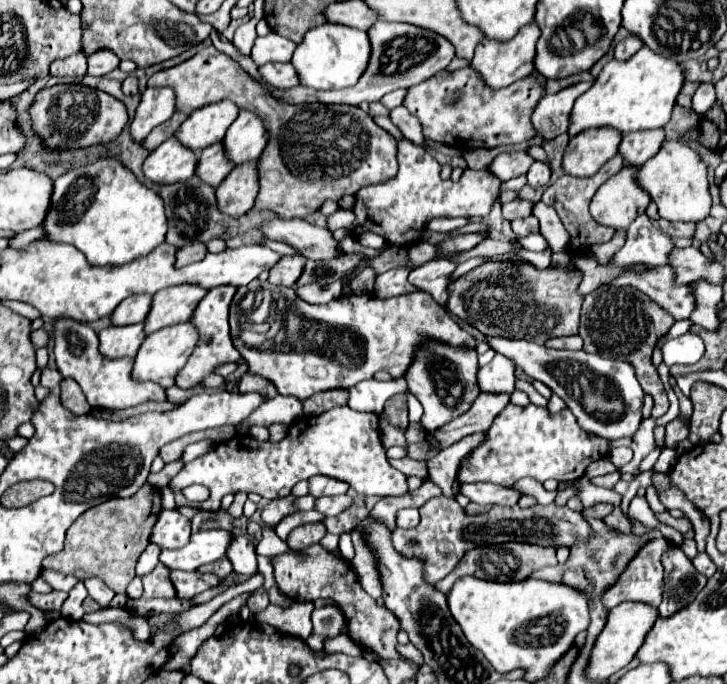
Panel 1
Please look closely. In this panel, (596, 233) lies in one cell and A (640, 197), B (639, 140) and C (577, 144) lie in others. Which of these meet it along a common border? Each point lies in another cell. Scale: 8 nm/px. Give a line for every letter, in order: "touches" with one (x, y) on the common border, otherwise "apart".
A: touches (593, 196)
B: touches (622, 156)
C: touches (596, 172)

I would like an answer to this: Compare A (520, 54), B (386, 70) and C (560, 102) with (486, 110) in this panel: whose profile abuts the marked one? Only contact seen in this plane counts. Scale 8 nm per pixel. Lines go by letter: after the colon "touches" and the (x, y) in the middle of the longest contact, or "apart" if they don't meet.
A: touches (502, 86)
B: touches (427, 79)
C: touches (532, 114)

